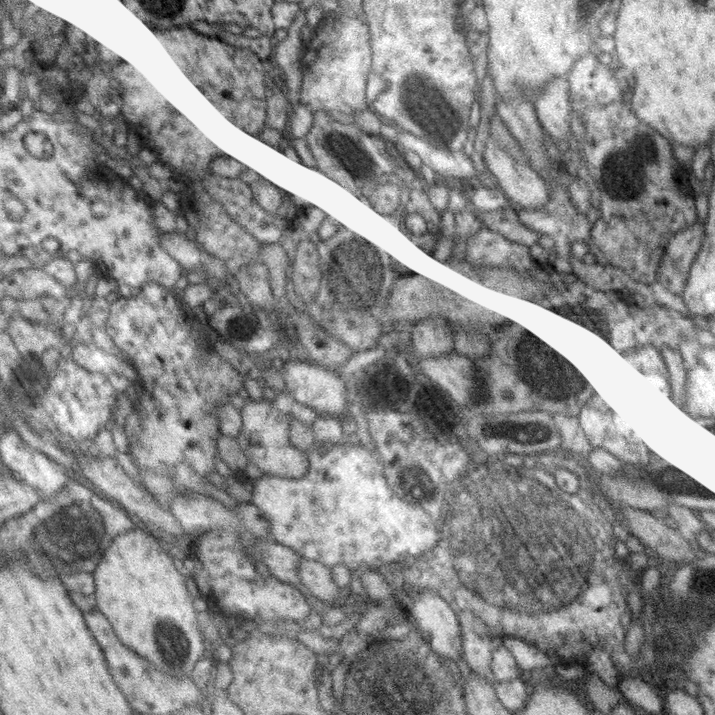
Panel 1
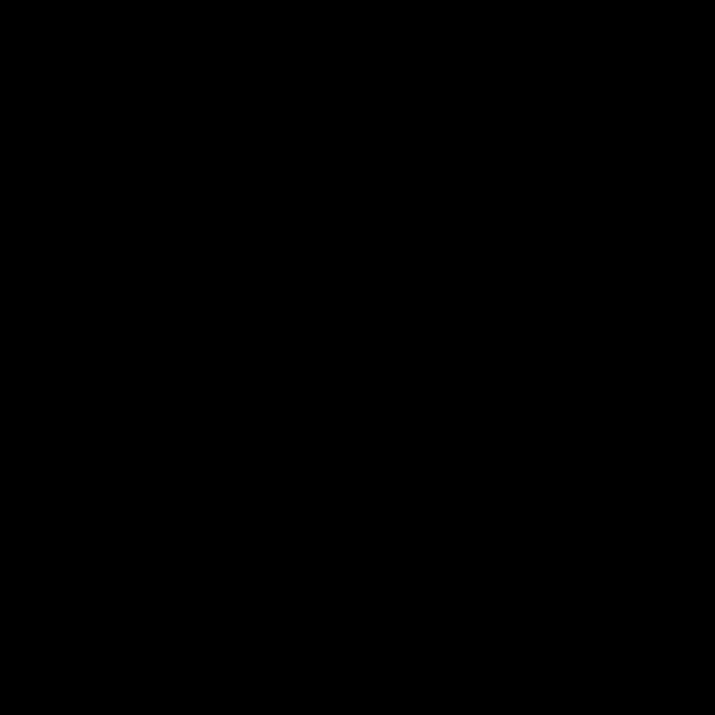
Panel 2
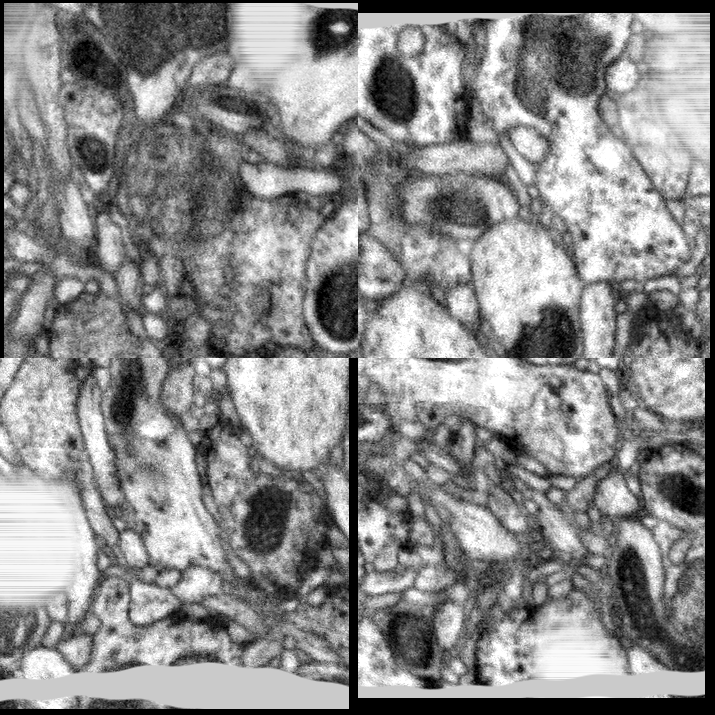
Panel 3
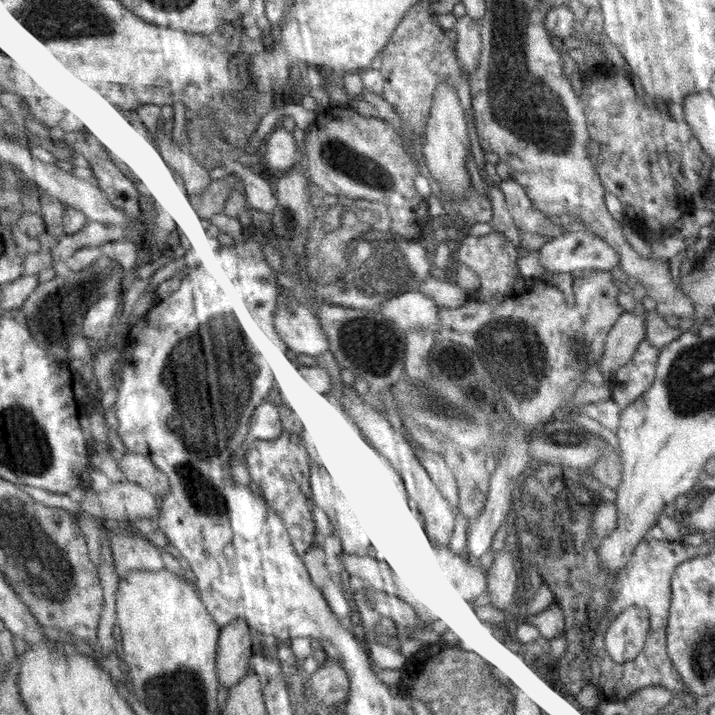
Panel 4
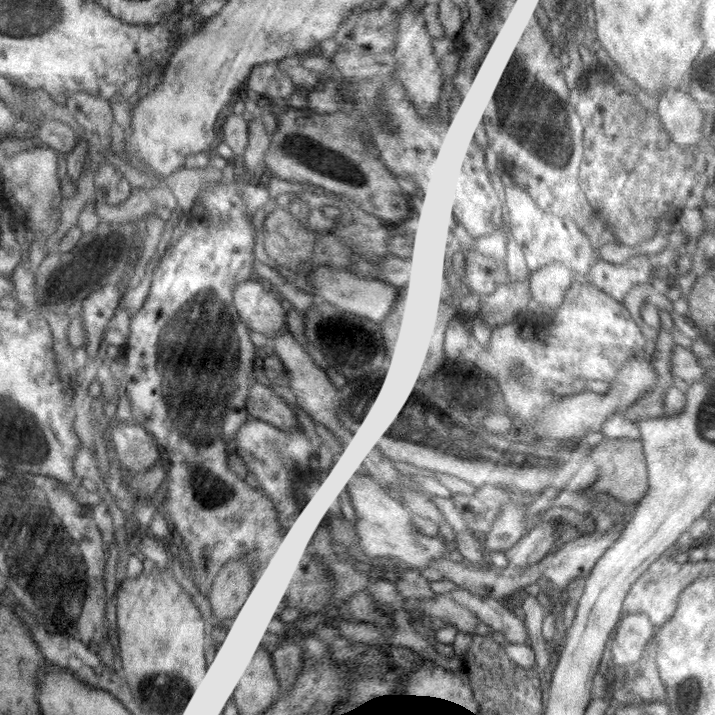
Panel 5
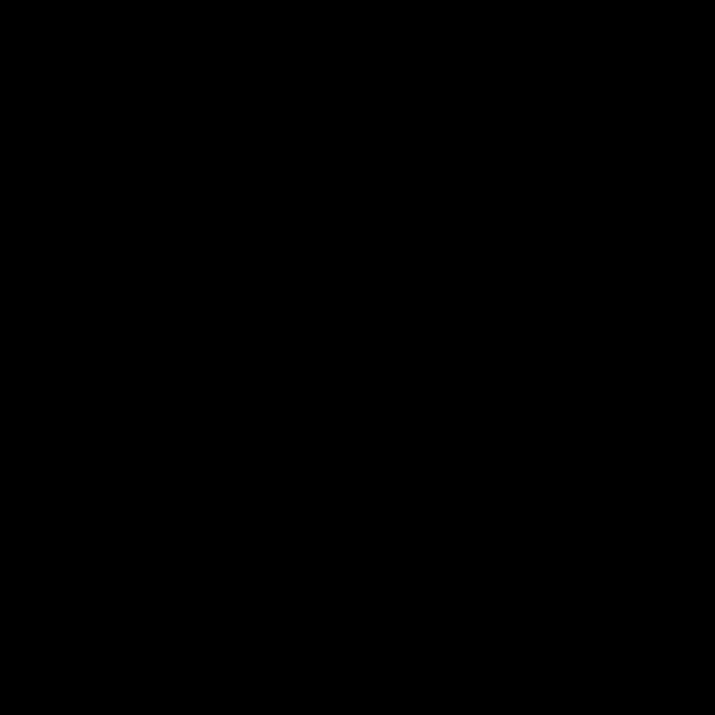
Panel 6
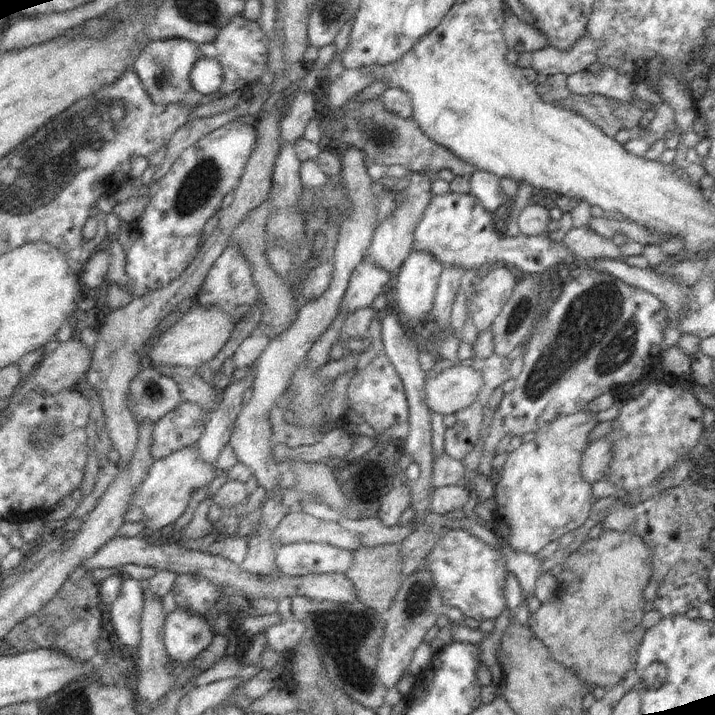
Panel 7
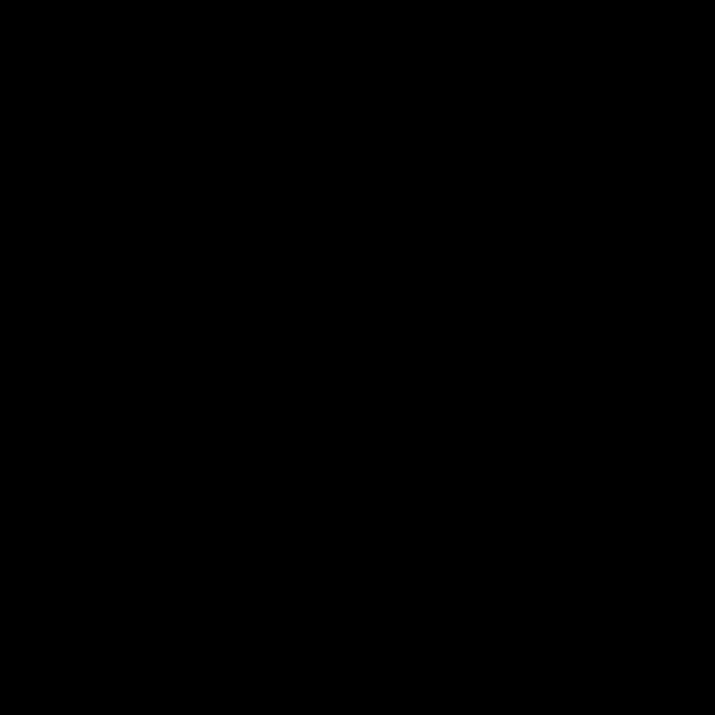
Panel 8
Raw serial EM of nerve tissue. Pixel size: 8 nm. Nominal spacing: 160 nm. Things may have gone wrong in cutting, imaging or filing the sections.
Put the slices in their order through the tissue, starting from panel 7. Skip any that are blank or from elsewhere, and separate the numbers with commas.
7, 5, 4, 3, 1

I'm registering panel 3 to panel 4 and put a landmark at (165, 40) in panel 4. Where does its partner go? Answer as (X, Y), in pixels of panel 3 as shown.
(499, 365)

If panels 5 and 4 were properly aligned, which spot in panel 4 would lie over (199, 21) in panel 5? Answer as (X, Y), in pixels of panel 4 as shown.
(250, 28)

